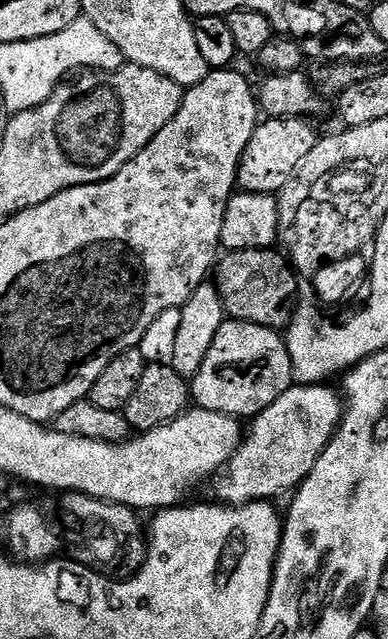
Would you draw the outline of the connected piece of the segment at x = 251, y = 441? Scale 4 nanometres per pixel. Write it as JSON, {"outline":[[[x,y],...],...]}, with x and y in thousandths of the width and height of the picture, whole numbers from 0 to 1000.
{"outline":[[[760,599],[701,635],[652,653],[655,665],[626,681],[624,693],[559,746],[559,781],[595,792],[655,782],[696,786],[727,768],[765,765],[881,659],[887,626],[863,613],[840,601]]]}

